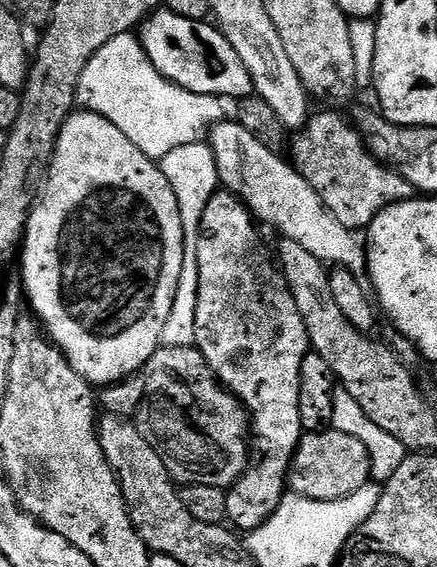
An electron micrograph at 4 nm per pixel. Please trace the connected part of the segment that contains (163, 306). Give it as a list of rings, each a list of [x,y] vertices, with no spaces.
[[[86,111],[72,112],[57,139],[45,188],[35,202],[31,218],[27,220],[27,233],[23,236],[21,254],[21,284],[26,304],[28,301],[32,311],[36,313],[32,314],[41,322],[48,338],[67,356],[67,362],[73,367],[73,371],[77,371],[77,375],[83,377],[88,385],[106,387],[122,381],[124,377],[138,374],[150,357],[161,348],[165,323],[173,311],[188,248],[187,241],[183,238],[183,216],[177,207],[177,195],[173,195],[173,187],[159,170],[158,164],[146,157],[140,149],[133,147],[133,143],[129,143],[129,139],[125,139],[125,135],[121,135],[121,131],[117,131],[117,127],[109,123],[109,119]]]

